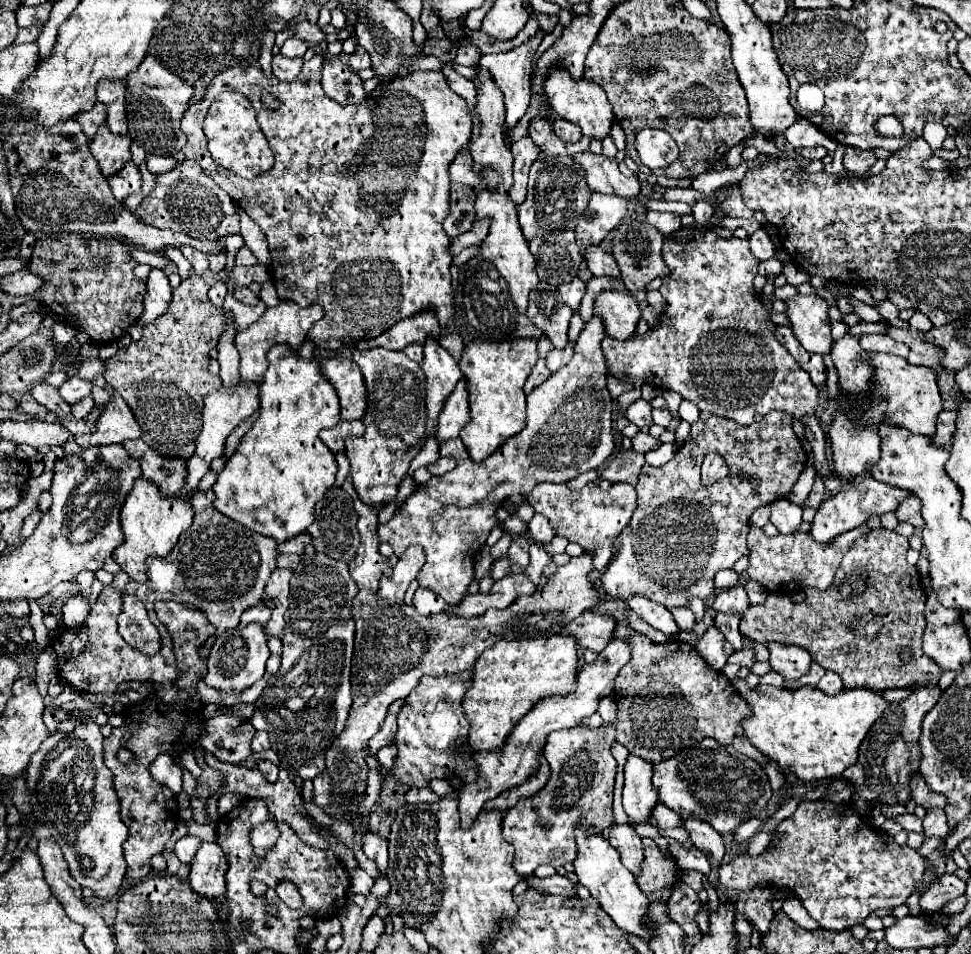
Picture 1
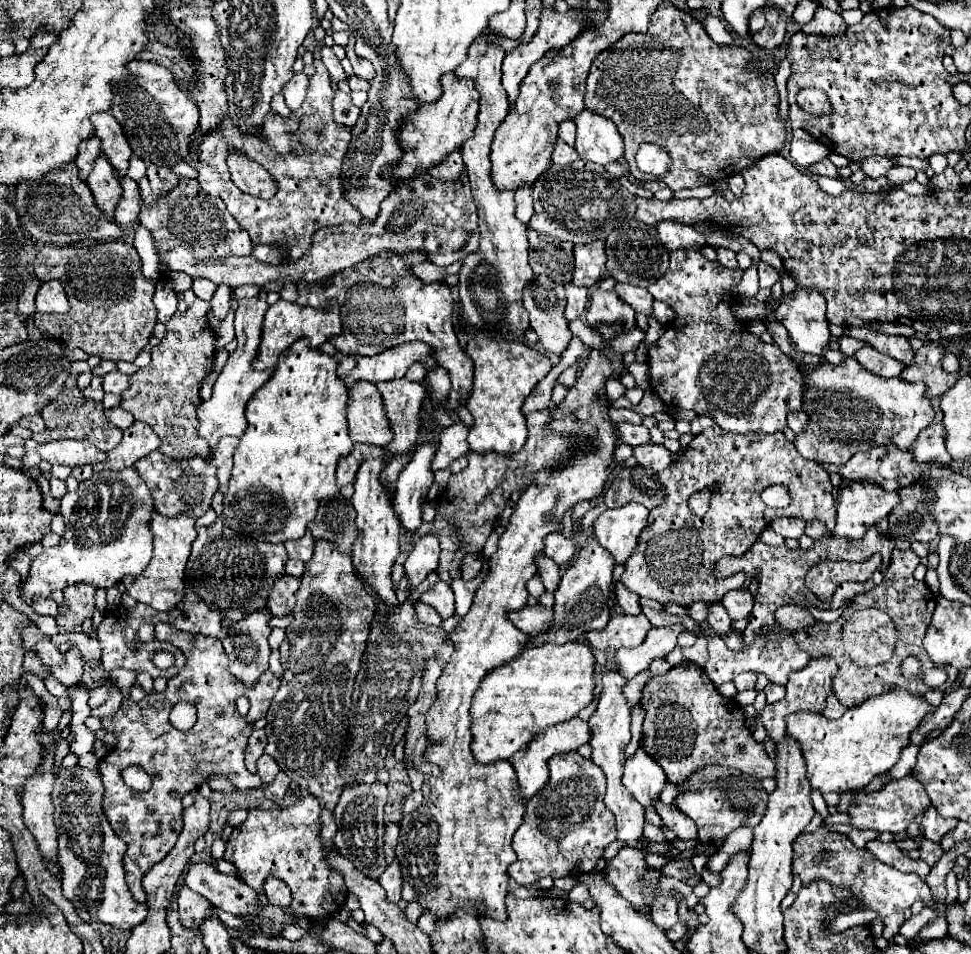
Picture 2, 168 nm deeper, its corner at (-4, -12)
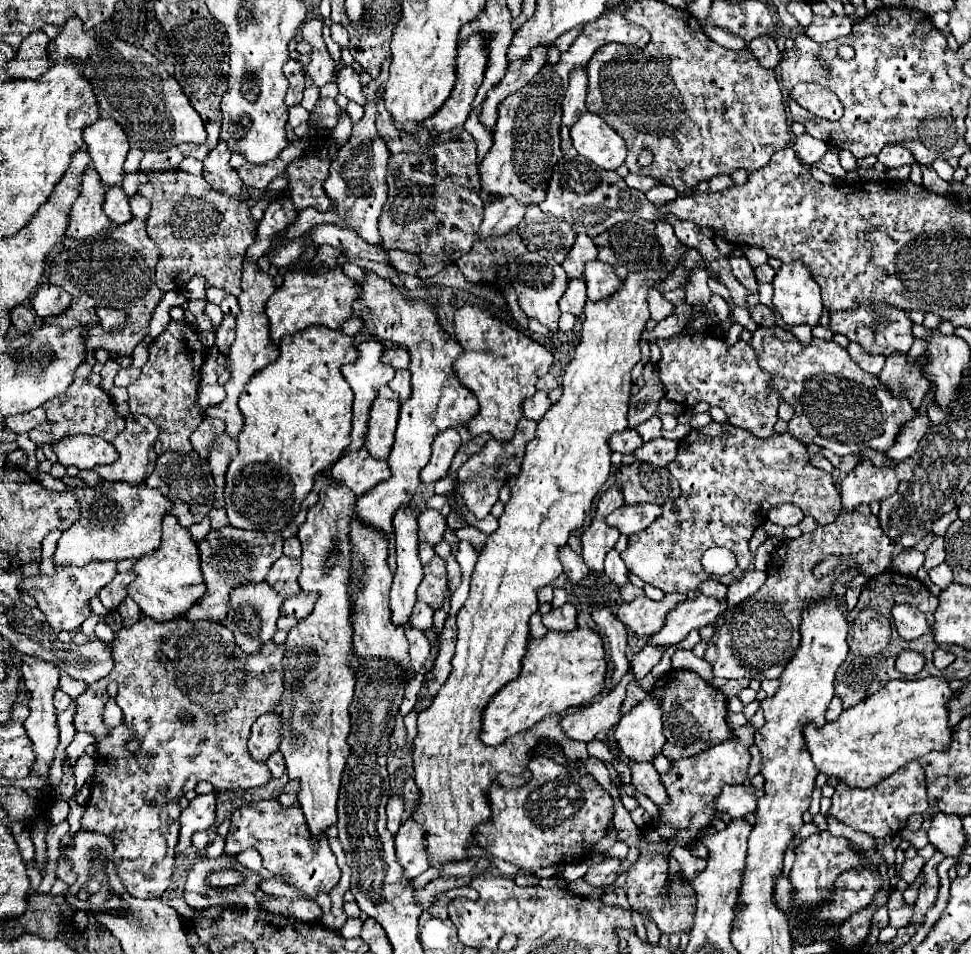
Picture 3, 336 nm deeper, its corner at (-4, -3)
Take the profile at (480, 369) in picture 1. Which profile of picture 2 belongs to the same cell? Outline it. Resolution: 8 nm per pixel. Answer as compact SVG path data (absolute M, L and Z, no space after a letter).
M477 335L473 341L469 341L465 353L475 363L473 387L467 399L467 409L475 419L467 437L471 451L479 455L489 451L499 455L517 453L527 441L527 421L521 405L541 377L545 377L545 373L551 369L549 357L527 347L525 343L493 341L483 335Z

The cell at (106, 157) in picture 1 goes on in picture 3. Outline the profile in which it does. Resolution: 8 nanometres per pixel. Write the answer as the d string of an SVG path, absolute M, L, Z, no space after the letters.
M93 168L83 174L83 190L69 210L67 236L69 238L89 238L111 226L109 218L103 214L101 204L105 200L105 188L101 178Z

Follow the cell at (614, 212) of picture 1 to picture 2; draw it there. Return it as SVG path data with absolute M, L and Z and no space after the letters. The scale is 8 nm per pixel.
M593 241L589 245L575 245L573 285L593 287L605 275L605 243Z

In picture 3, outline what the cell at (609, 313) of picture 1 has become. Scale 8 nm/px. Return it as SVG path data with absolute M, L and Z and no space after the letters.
M593 260L585 264L585 282L587 282L587 298L601 300L615 294L621 288L621 280L615 276L613 266Z

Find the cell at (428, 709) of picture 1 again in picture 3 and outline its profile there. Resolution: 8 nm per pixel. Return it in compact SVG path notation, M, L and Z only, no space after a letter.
M407 628L405 636L409 640L409 656L411 656L413 670L419 670L423 666L423 662L427 660L427 656L429 656L429 648L431 648L429 640L417 628Z

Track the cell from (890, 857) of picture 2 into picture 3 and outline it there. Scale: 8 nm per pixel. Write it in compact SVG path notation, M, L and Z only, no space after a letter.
M921 856L913 858L913 860L905 860L903 866L901 866L901 878L907 882L907 884L913 884L913 880L919 876L921 868L923 868L925 860Z

